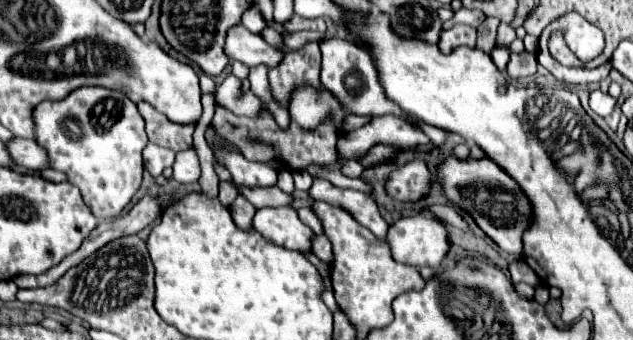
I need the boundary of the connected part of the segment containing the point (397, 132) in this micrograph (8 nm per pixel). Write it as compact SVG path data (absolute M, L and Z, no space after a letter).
M382 115L372 117L372 121L356 131L344 133L338 137L338 151L346 159L356 159L364 155L372 145L376 143L390 143L402 149L410 149L416 145L426 143L428 137L422 133L422 129L402 117L394 115Z

